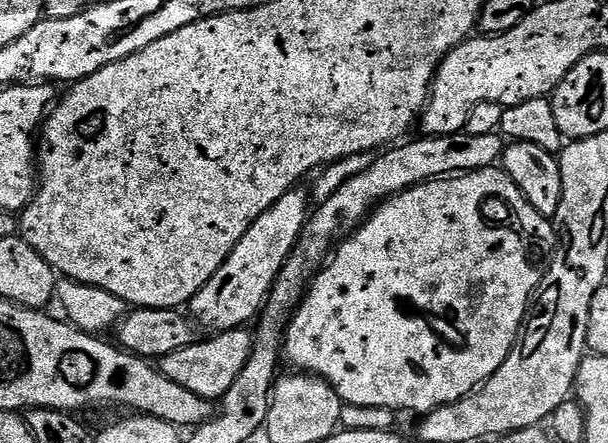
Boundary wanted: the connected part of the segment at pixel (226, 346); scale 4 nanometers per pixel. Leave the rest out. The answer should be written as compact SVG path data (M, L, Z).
M248 330L223 331L214 334L213 339L193 342L190 347L179 349L159 360L159 369L171 381L183 385L183 389L191 389L191 393L199 393L199 397L210 401L220 400L221 396L235 385L235 377L243 373L243 365L249 360L253 345L252 334Z

